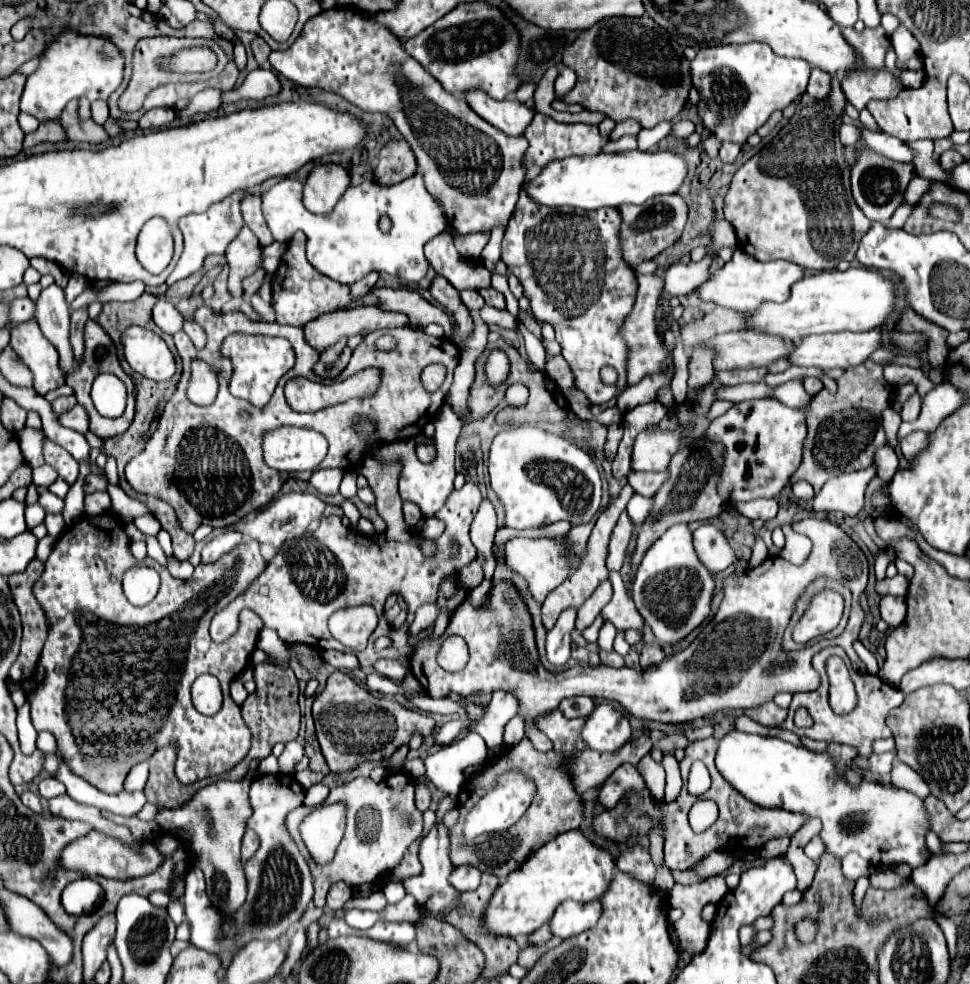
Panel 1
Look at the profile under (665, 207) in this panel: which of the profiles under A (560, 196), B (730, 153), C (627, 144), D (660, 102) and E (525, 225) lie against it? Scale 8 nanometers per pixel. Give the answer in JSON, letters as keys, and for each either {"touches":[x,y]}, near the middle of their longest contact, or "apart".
{"A":{"touches":[647,200]},"B":"apart","C":"apart","D":"apart","E":{"touches":[622,251]}}

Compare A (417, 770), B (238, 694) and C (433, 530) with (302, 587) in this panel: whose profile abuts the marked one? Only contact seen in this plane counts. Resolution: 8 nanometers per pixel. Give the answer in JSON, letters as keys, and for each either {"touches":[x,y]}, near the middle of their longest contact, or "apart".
{"A":"apart","B":"apart","C":{"touches":[441,522]}}

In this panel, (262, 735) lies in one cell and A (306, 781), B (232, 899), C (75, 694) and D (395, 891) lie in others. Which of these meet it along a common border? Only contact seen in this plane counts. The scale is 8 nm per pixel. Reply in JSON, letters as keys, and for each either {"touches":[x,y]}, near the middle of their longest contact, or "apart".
{"A":"apart","B":{"touches":[236,780]},"C":{"touches":[251,737]},"D":"apart"}

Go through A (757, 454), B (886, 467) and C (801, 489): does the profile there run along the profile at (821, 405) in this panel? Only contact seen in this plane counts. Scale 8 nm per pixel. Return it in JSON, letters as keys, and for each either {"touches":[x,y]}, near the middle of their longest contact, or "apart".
{"A":{"touches":[803,446]},"B":{"touches":[877,450]},"C":{"touches":[806,482]}}

